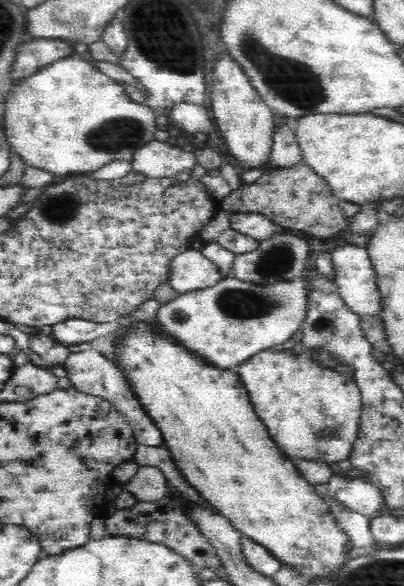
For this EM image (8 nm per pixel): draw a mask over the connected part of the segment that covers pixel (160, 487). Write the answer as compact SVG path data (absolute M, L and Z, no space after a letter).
M140 467L134 476L126 483L121 484L128 494L137 502L156 502L167 494L166 478L155 468Z

